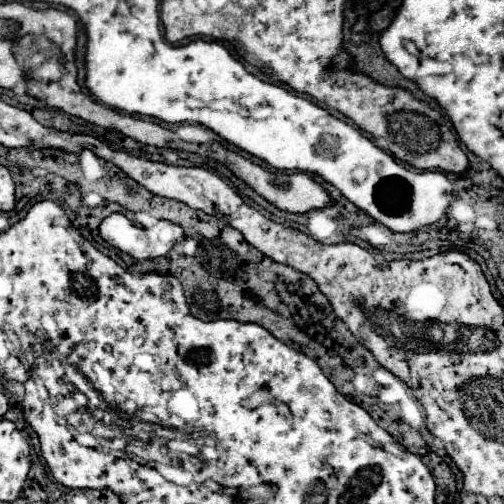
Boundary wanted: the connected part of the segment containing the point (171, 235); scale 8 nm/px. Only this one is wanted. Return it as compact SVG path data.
M110 214L100 224L100 236L132 258L146 260L164 256L178 238L184 236L184 230L168 220L158 220L152 228L140 228L134 226L126 214Z

